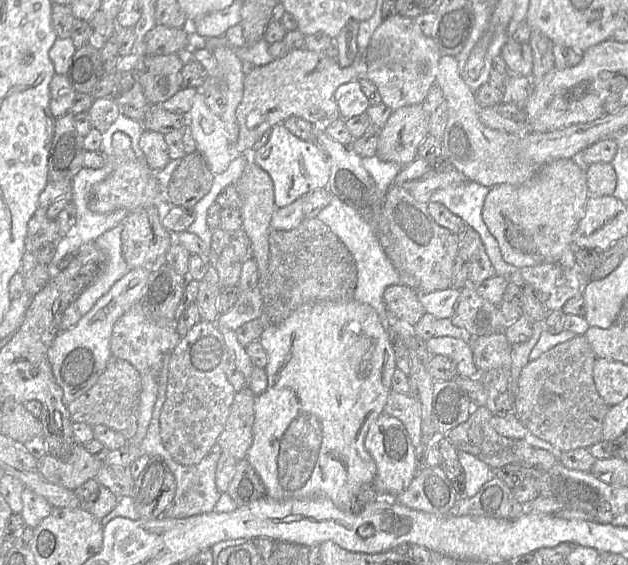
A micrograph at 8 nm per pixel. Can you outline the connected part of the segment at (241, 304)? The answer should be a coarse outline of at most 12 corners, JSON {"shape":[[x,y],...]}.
{"shape":[[258,287],[242,290],[234,306],[215,323],[235,331],[259,318]]}

